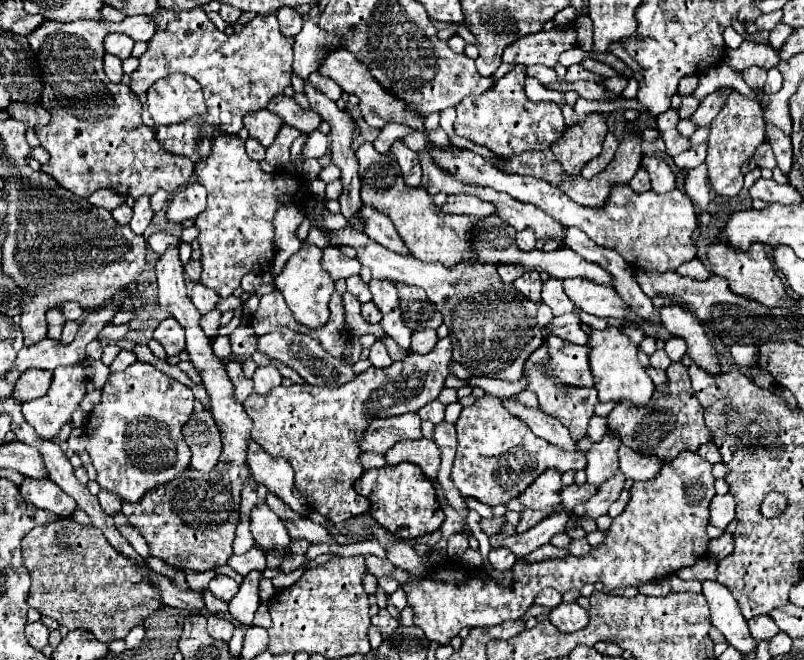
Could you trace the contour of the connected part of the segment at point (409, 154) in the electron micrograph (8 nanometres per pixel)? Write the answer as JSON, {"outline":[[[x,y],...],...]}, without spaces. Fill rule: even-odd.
{"outline":[[[401,140],[393,142],[393,146],[391,146],[391,150],[389,150],[389,152],[397,158],[397,162],[399,162],[399,166],[401,166],[401,172],[403,172],[405,182],[407,182],[409,186],[419,186],[419,182],[421,182],[419,152],[409,150]]]}

